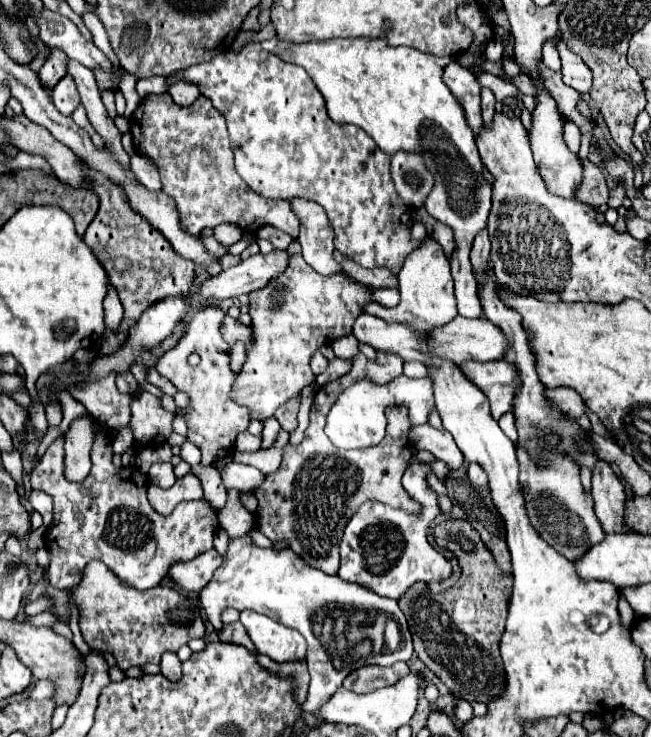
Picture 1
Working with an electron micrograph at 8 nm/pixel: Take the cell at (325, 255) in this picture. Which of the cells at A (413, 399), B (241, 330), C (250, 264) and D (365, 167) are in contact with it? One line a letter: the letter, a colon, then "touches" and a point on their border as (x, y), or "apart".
A: apart
B: apart
C: apart
D: touches (324, 210)

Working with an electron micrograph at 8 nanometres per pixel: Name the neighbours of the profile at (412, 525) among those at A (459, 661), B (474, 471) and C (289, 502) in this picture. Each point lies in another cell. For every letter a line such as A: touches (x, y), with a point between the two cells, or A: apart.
A: touches (412, 585)
B: apart
C: touches (386, 504)

